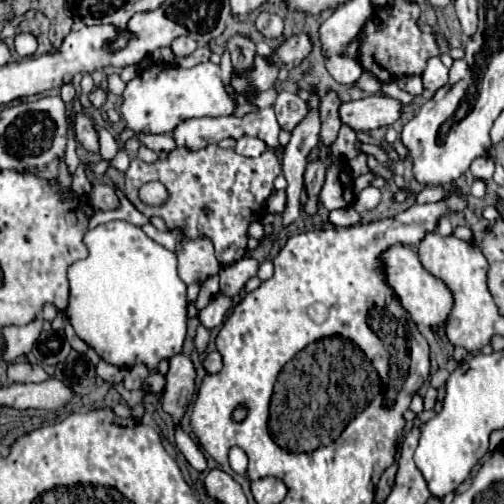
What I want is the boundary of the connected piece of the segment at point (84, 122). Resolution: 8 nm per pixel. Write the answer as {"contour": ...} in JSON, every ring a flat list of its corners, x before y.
{"contour":[[77,111,77,115,75,115,75,137,77,137,77,141,81,141,81,145,87,151,99,151,99,141,97,141,93,123,81,111]]}

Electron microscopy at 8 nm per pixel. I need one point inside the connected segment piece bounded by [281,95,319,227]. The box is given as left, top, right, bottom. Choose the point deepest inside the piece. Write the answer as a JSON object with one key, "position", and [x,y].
{"position":[305,137]}

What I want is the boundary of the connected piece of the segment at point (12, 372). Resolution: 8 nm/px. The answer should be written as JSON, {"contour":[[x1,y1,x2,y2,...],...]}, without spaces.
{"contour":[[13,363,7,369,7,377,13,383,39,383,45,381,49,375,43,371,43,367,39,365,31,365,31,363]]}

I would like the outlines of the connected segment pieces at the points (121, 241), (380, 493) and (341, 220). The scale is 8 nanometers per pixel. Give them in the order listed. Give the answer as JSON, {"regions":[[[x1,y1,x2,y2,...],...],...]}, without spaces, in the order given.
{"regions":[[[109,221,87,231,85,243,89,257,69,267,71,297,65,315,79,339,95,353,117,367,133,367,141,363,149,373,157,373,163,359,181,353,187,335,187,285,177,275,177,255,149,239,141,227,127,221]],[[393,463,391,467,387,467,387,471,379,479,379,487,377,487,377,495,375,495,375,499,379,503,383,503,385,497,391,493,391,489,395,485,395,475,397,475,397,463]],[[343,207,343,209,335,209,329,213,329,223,337,227,349,227,349,225,355,225,357,221,359,221,359,215,353,207]]]}

